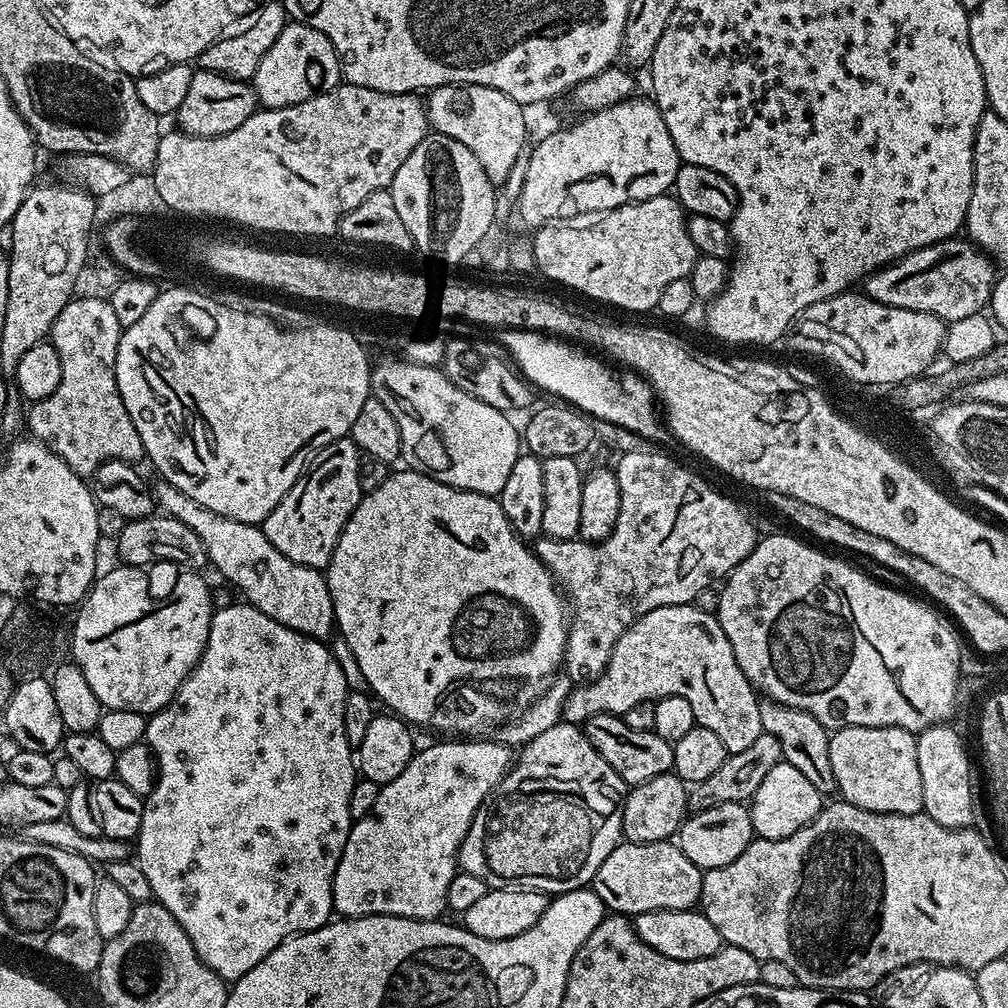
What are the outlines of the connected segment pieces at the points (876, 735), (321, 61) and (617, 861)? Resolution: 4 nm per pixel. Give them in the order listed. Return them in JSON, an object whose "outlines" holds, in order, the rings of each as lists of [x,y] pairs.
{"outlines":[[[[854,726],[835,729],[828,737],[834,788],[853,808],[914,816],[923,809],[922,777],[918,770],[917,737],[894,726]]],[[[289,22],[284,25],[278,40],[258,62],[258,70],[252,76],[251,87],[256,90],[256,99],[264,108],[285,108],[301,104],[318,92],[330,92],[342,80],[342,65],[336,47],[325,32],[314,26]]],[[[668,840],[649,844],[621,842],[602,866],[598,866],[590,887],[602,898],[605,909],[634,918],[640,912],[691,909],[700,899],[703,881],[702,869],[682,854],[679,843]]]]}

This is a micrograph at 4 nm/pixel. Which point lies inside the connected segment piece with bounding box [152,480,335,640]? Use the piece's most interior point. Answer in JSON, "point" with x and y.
{"point":[296,595]}

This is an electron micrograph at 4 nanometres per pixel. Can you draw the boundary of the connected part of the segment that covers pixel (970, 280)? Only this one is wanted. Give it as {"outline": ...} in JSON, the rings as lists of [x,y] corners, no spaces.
{"outline":[[[949,238],[907,252],[899,260],[884,265],[863,281],[862,288],[867,295],[886,304],[933,312],[941,320],[951,322],[981,311],[991,301],[992,285],[997,279],[997,269],[987,252],[967,239]]]}

